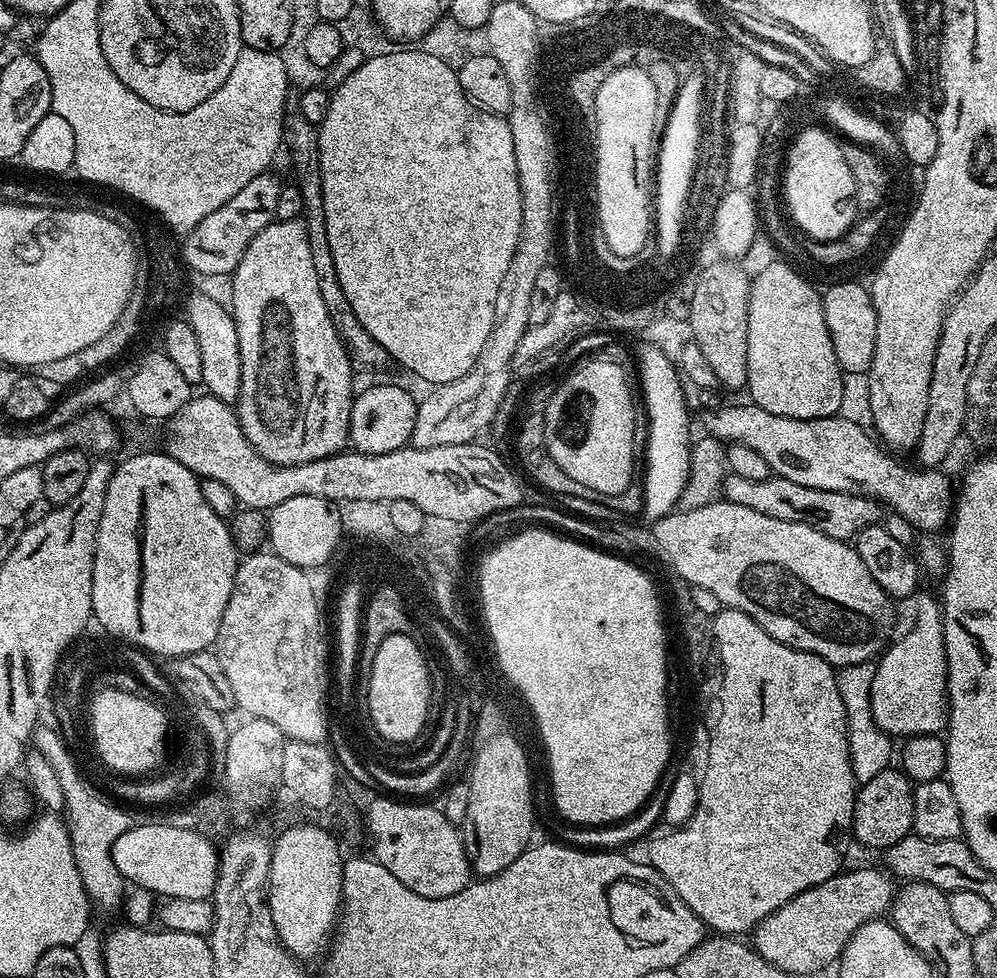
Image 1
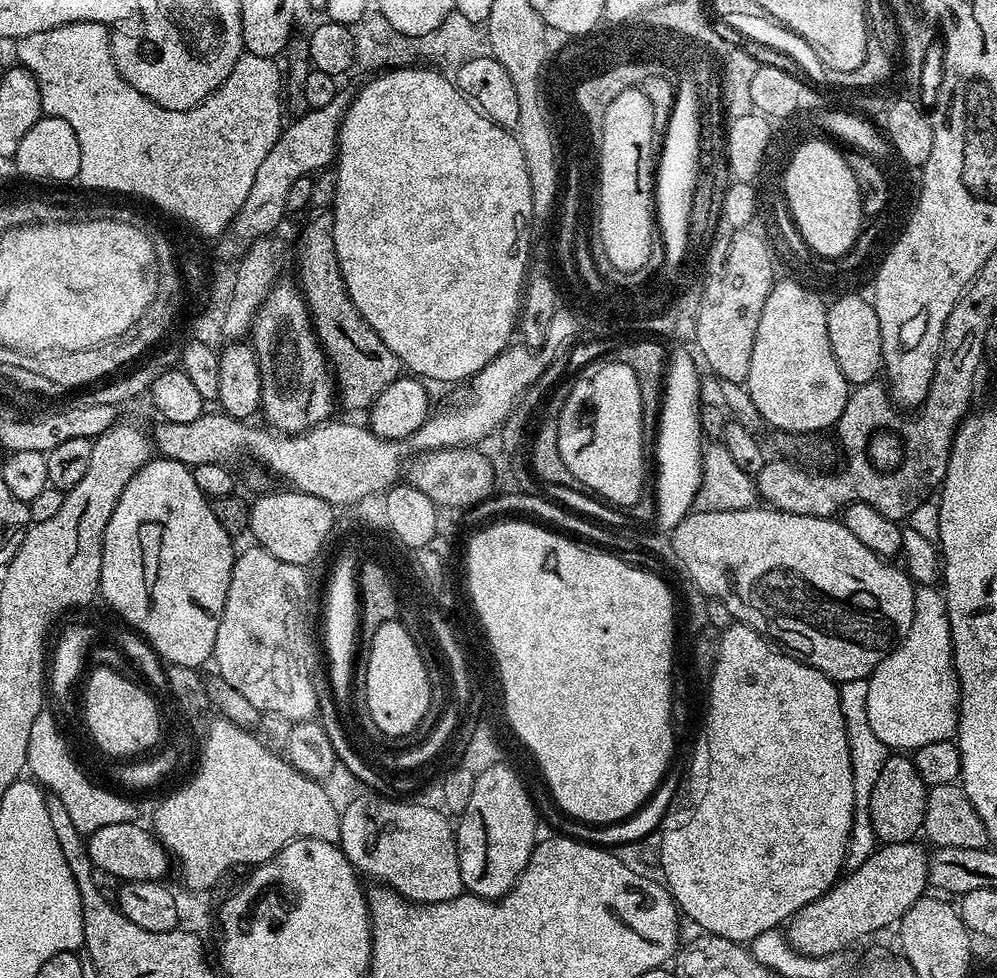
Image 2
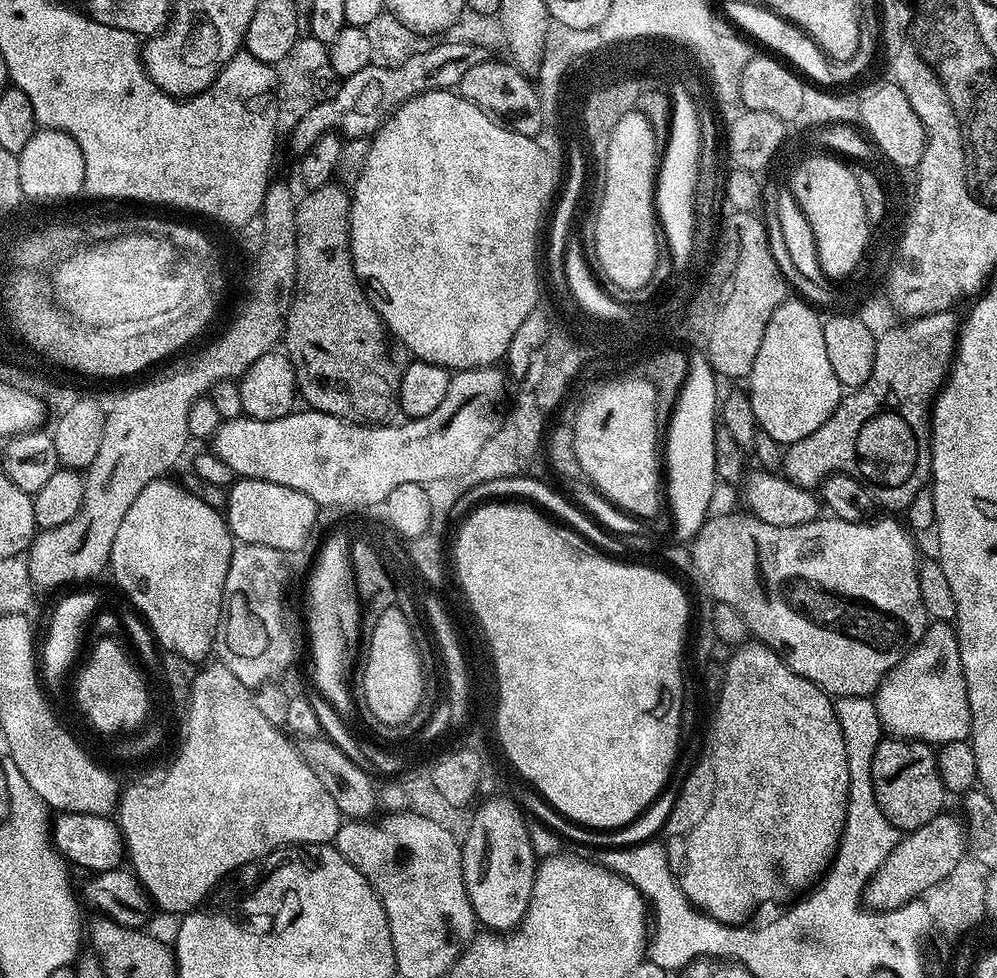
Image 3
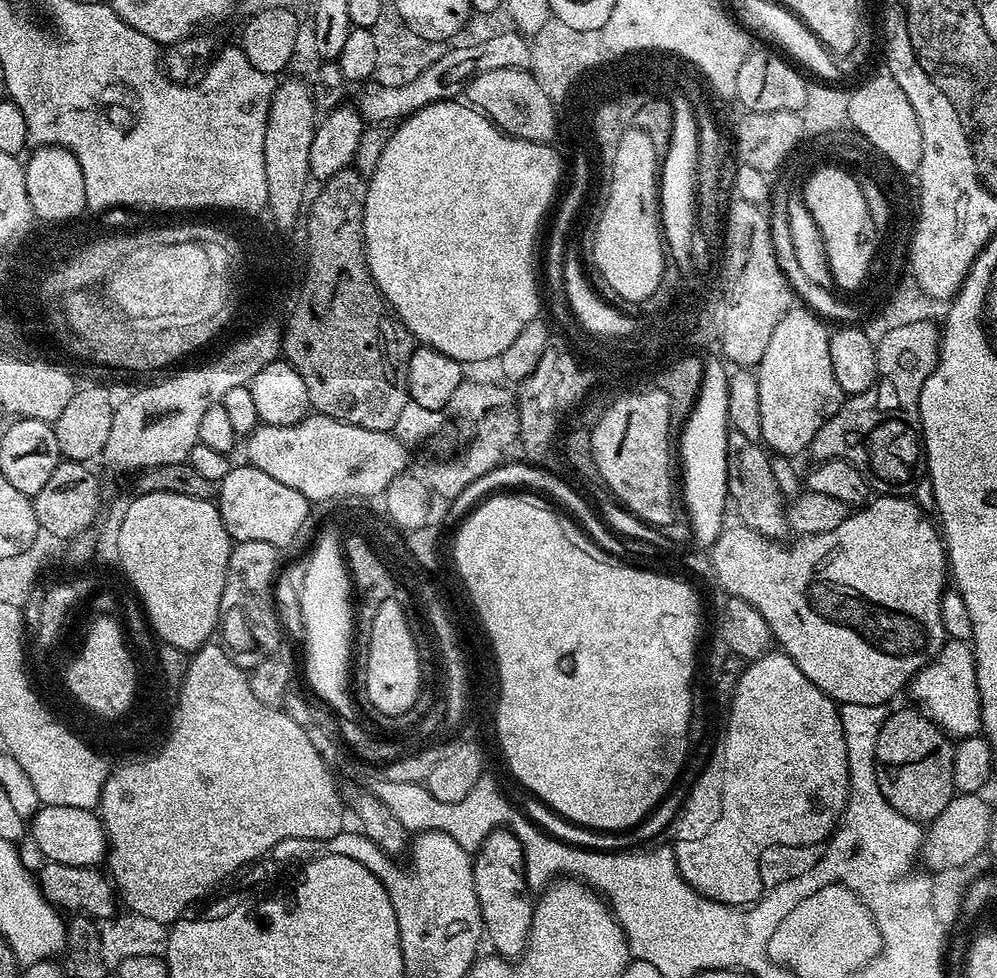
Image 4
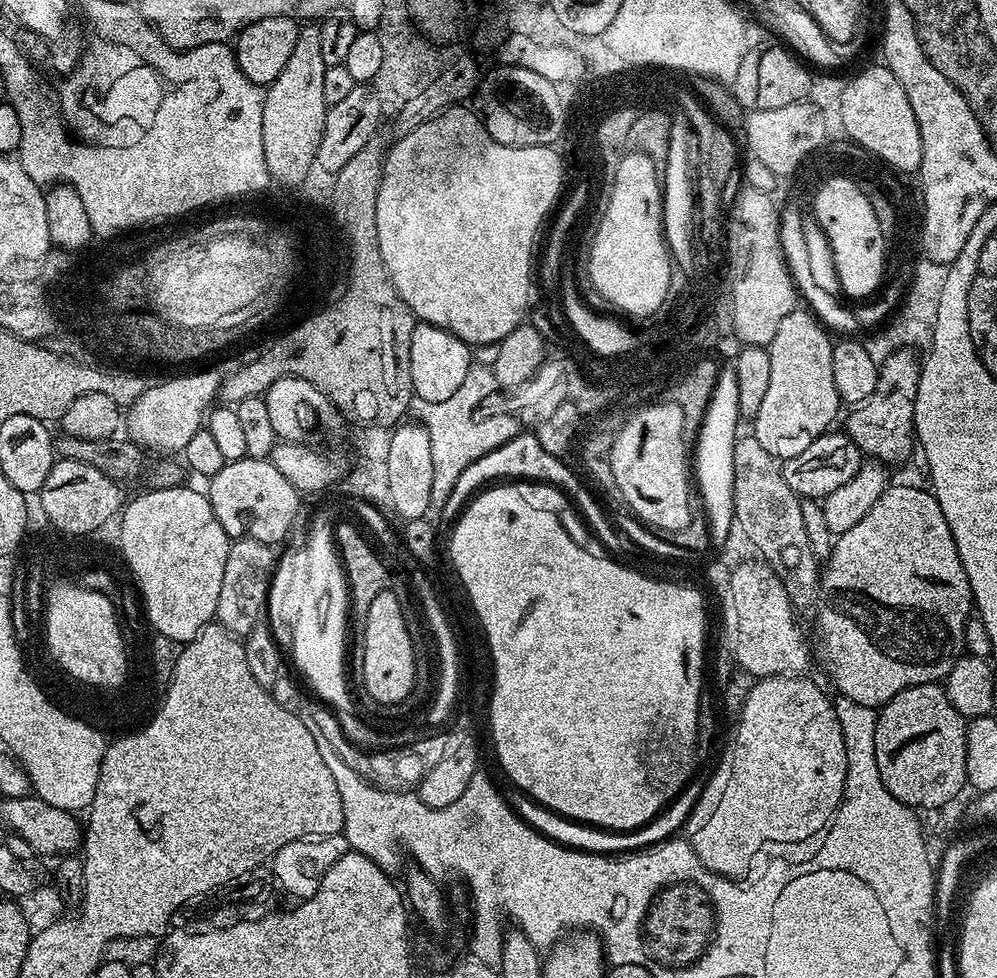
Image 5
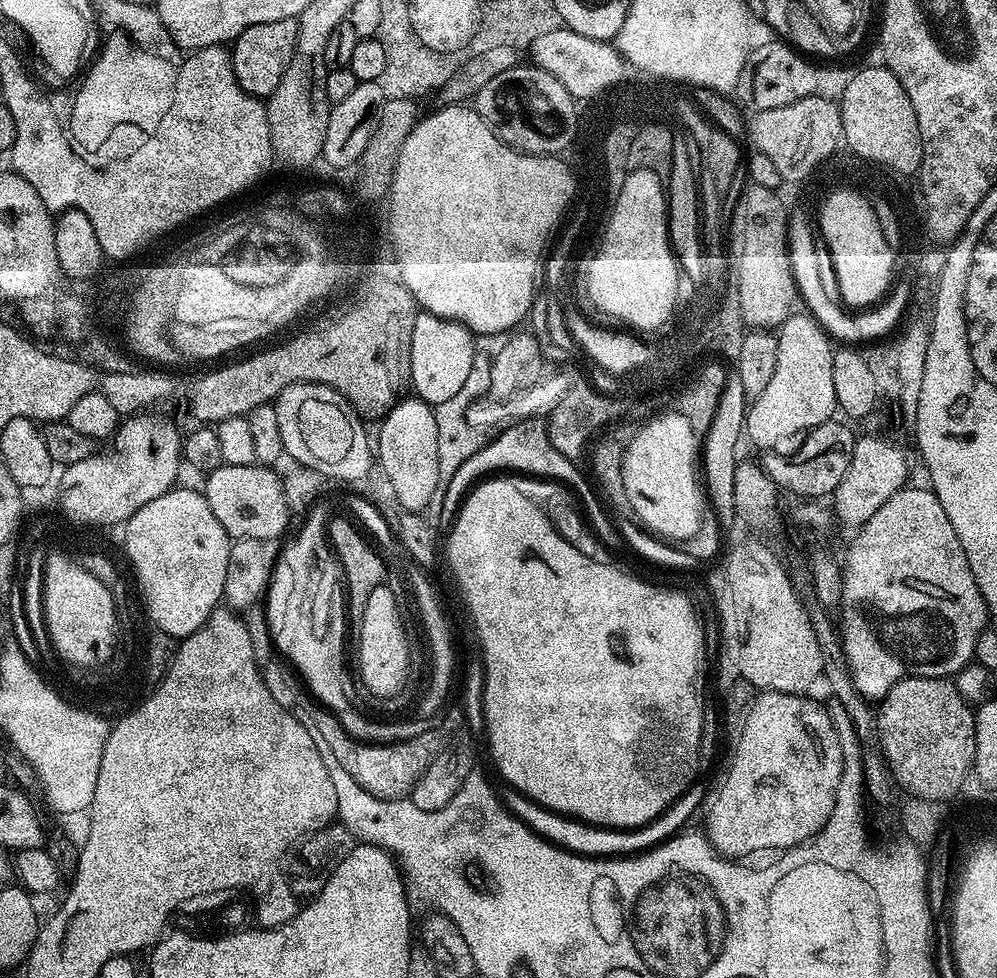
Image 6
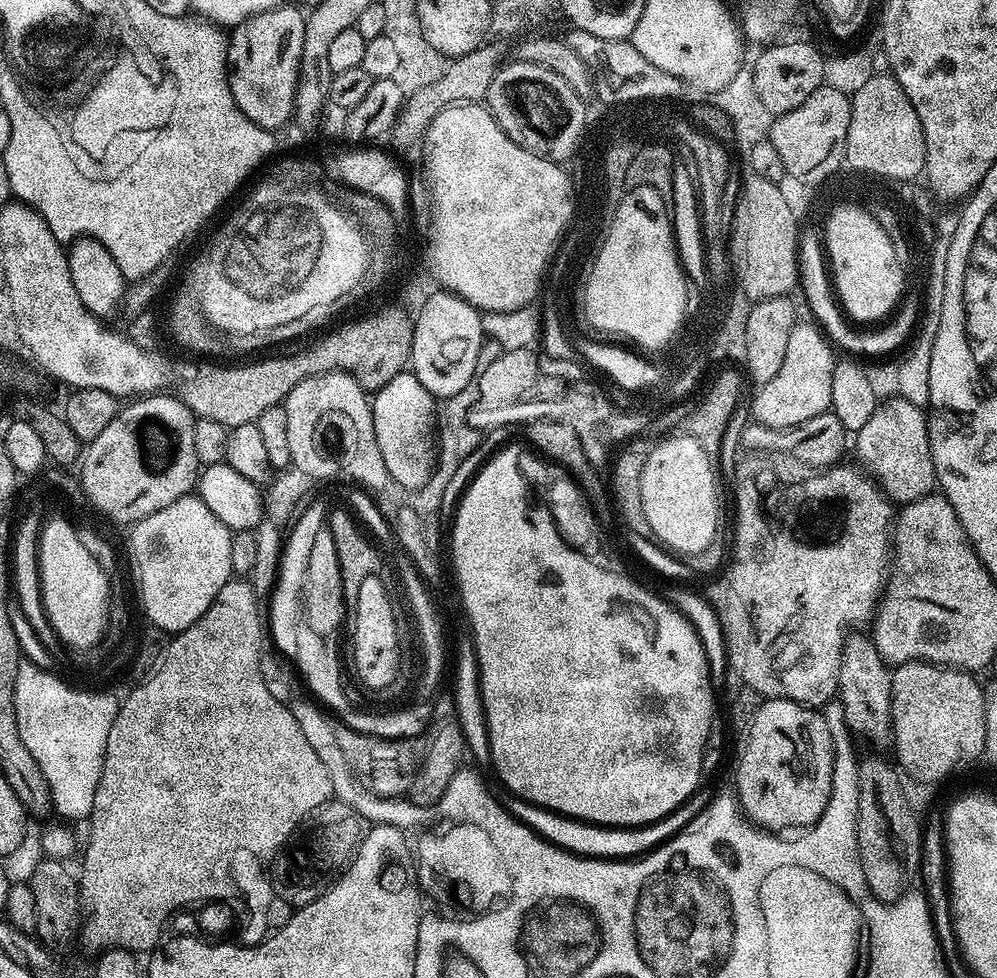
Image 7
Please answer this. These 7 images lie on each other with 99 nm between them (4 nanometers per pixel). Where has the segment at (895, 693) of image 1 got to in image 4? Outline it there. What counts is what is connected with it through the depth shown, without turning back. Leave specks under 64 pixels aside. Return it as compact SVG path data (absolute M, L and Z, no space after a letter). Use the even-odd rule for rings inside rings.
M947 639L942 650L926 667L920 668L913 677L910 693L927 714L941 729L954 738L964 739L975 736L981 731L976 722L981 721L981 700L977 688L977 668L971 645L967 641Z

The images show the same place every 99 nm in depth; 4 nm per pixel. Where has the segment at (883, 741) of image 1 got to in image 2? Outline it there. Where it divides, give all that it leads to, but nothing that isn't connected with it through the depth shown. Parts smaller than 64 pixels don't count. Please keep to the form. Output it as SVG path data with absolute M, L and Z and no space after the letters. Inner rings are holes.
M867 679L846 681L839 685L840 705L842 706L842 718L846 722L846 738L850 746L854 798L856 799L856 810L852 814L852 833L848 839L846 864L849 869L857 868L862 862L866 862L866 858L871 856L878 847L878 841L870 822L868 803L870 802L870 794L872 793L874 782L878 778L878 774L882 774L882 766L886 766L890 755L890 749L873 733L873 729L869 725L867 686Z

